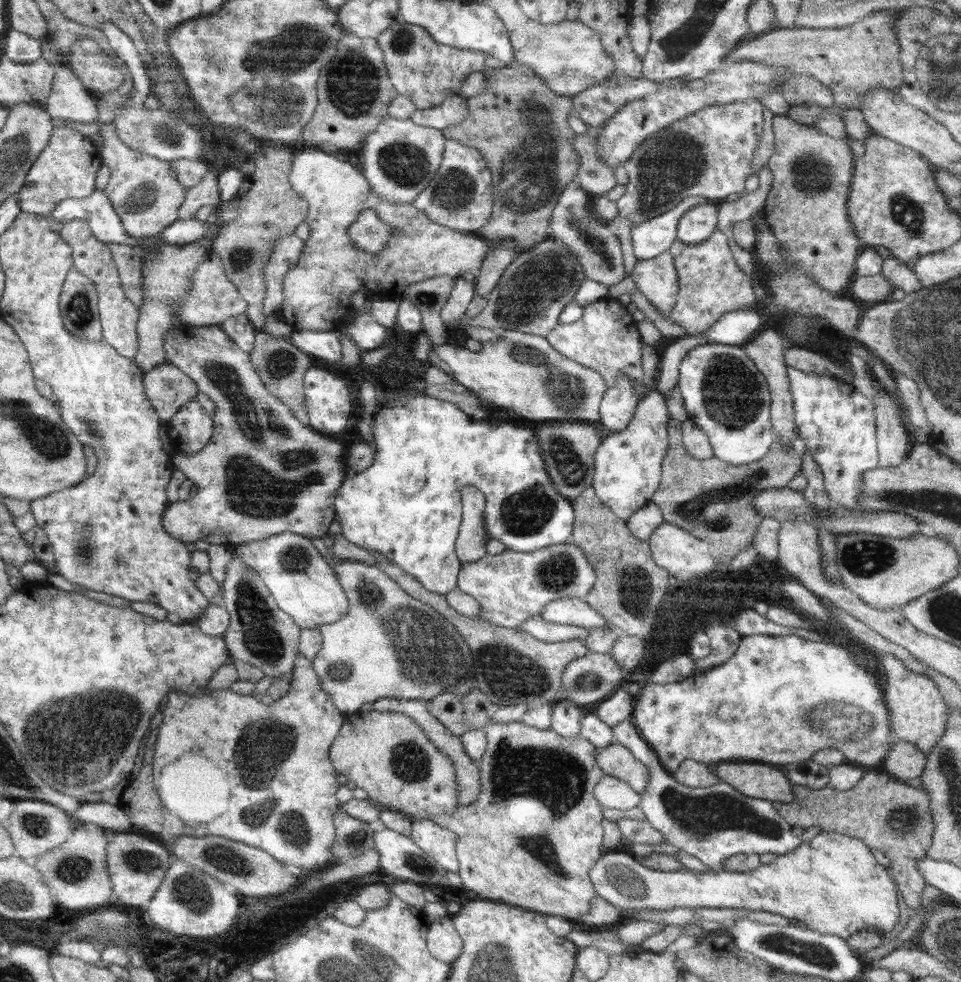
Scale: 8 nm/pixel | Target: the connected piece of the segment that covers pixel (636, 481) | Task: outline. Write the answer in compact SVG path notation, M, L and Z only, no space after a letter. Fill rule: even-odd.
M658 390L649 391L639 400L630 424L622 431L612 431L601 439L596 454L593 489L598 498L624 522L638 508L651 500L663 478L662 462L668 454L668 407Z

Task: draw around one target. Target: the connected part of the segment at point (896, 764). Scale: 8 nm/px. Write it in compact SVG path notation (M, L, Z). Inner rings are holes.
M894 742L881 764L886 772L896 780L920 778L924 771L927 757L916 746L908 742Z

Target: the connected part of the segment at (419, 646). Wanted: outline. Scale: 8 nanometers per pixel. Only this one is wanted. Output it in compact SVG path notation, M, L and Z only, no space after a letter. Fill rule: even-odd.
M330 559L340 586L348 599L348 610L338 622L320 626L322 649L311 660L313 672L334 707L342 714L360 711L364 704L382 698L430 701L440 694L452 694L458 699L476 689L475 662L470 647L462 635L431 606L412 598L394 579L376 565L354 559Z

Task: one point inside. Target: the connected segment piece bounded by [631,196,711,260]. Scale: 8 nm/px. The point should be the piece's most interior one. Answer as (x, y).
(654, 236)

